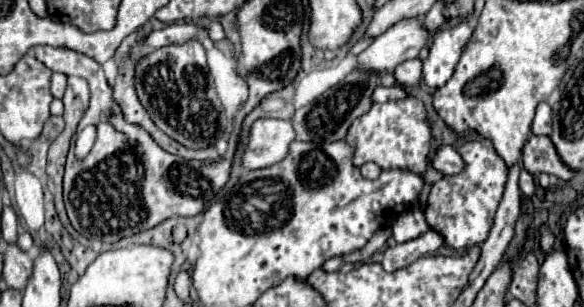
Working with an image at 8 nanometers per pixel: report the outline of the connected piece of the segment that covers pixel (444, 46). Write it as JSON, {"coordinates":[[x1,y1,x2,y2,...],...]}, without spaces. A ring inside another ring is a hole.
{"coordinates":[[465,20,435,34,435,40,429,48,429,56,423,60,423,80,427,86,439,88,451,78,459,62,463,44,467,44,471,34,473,30]]}

